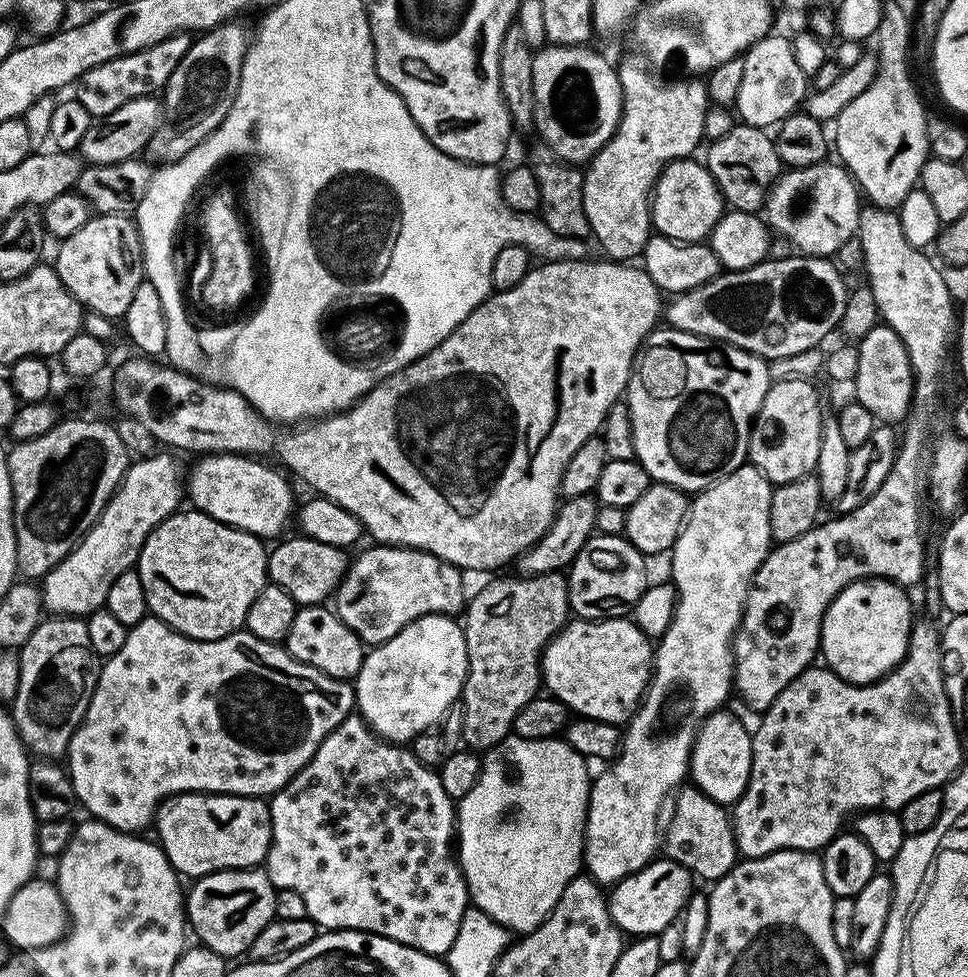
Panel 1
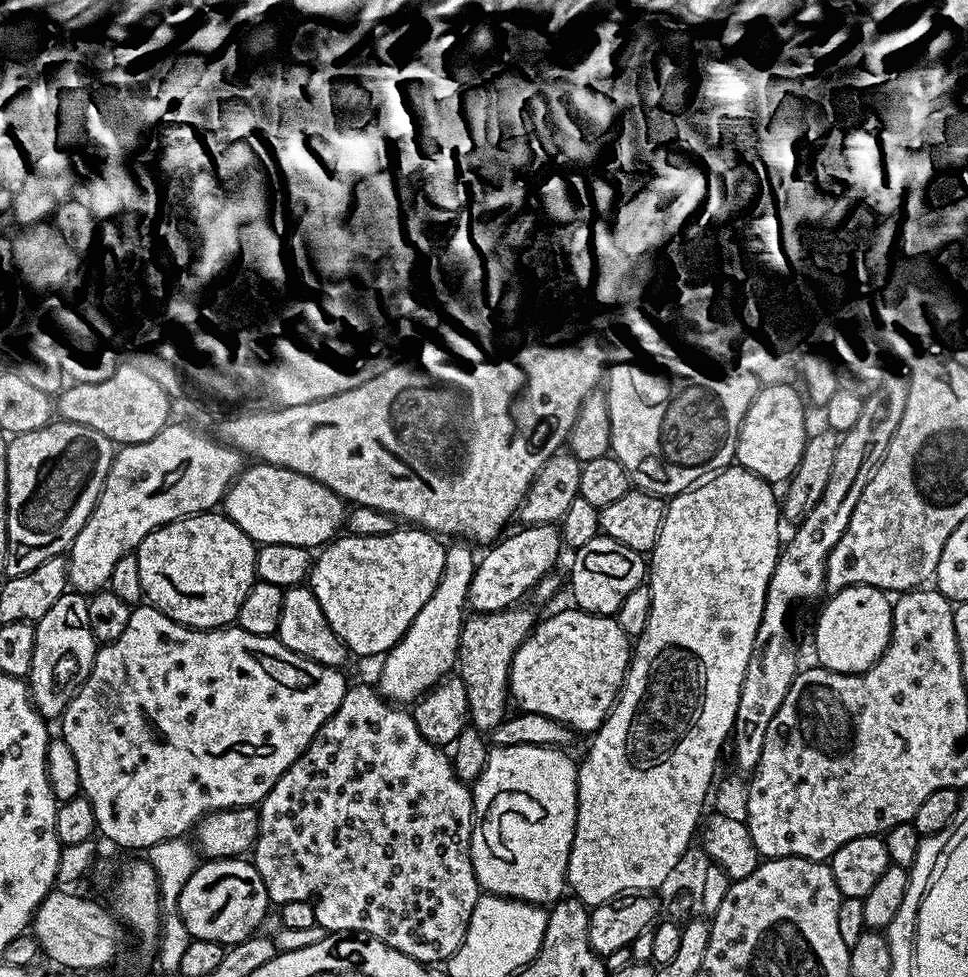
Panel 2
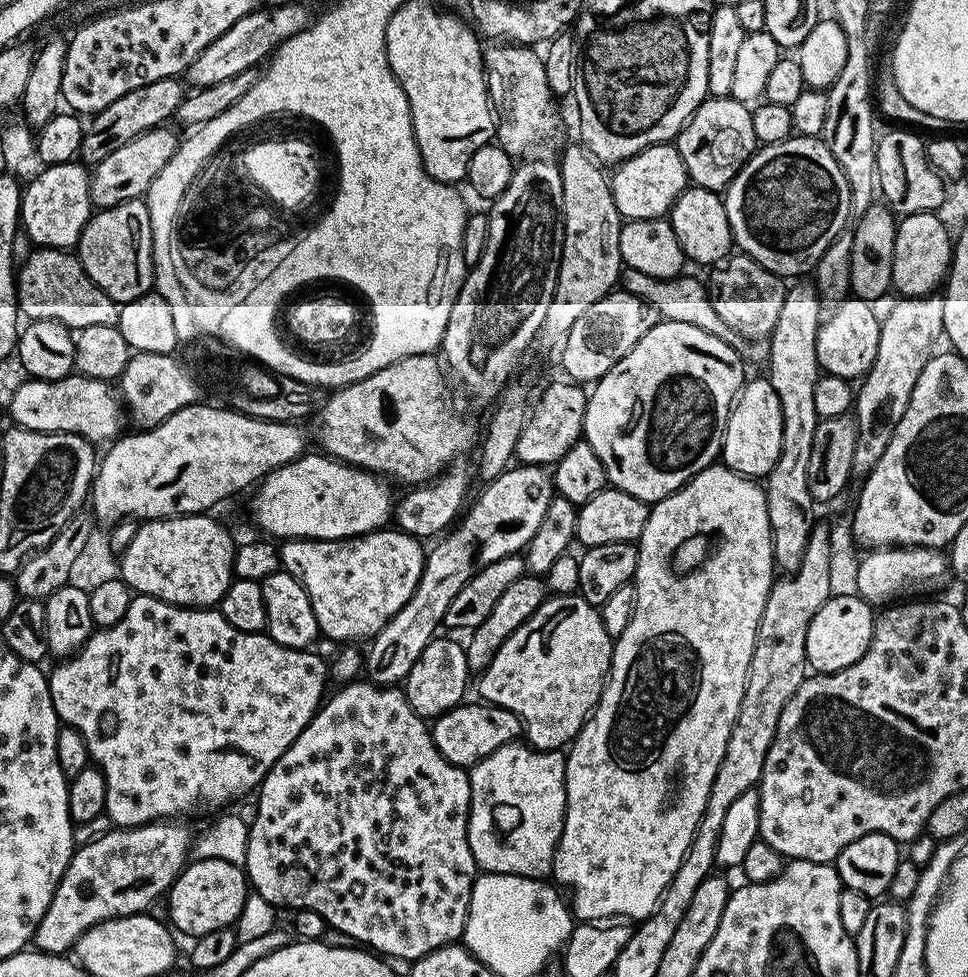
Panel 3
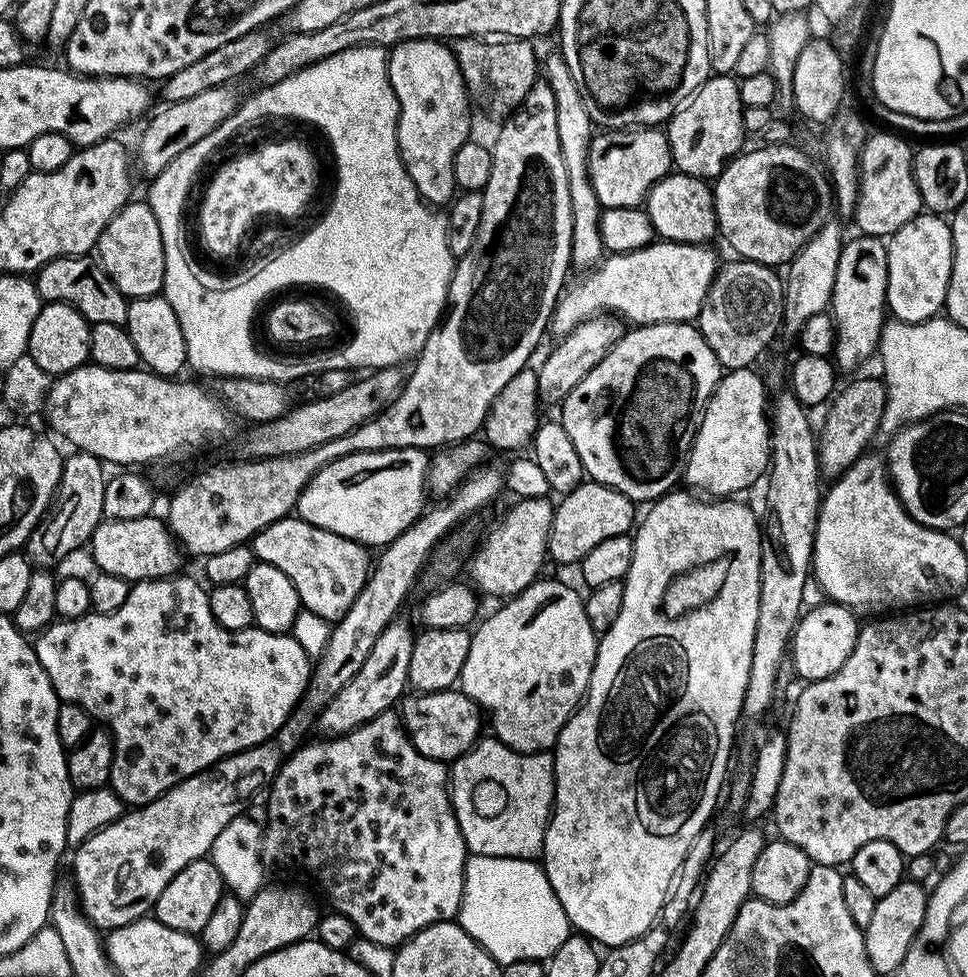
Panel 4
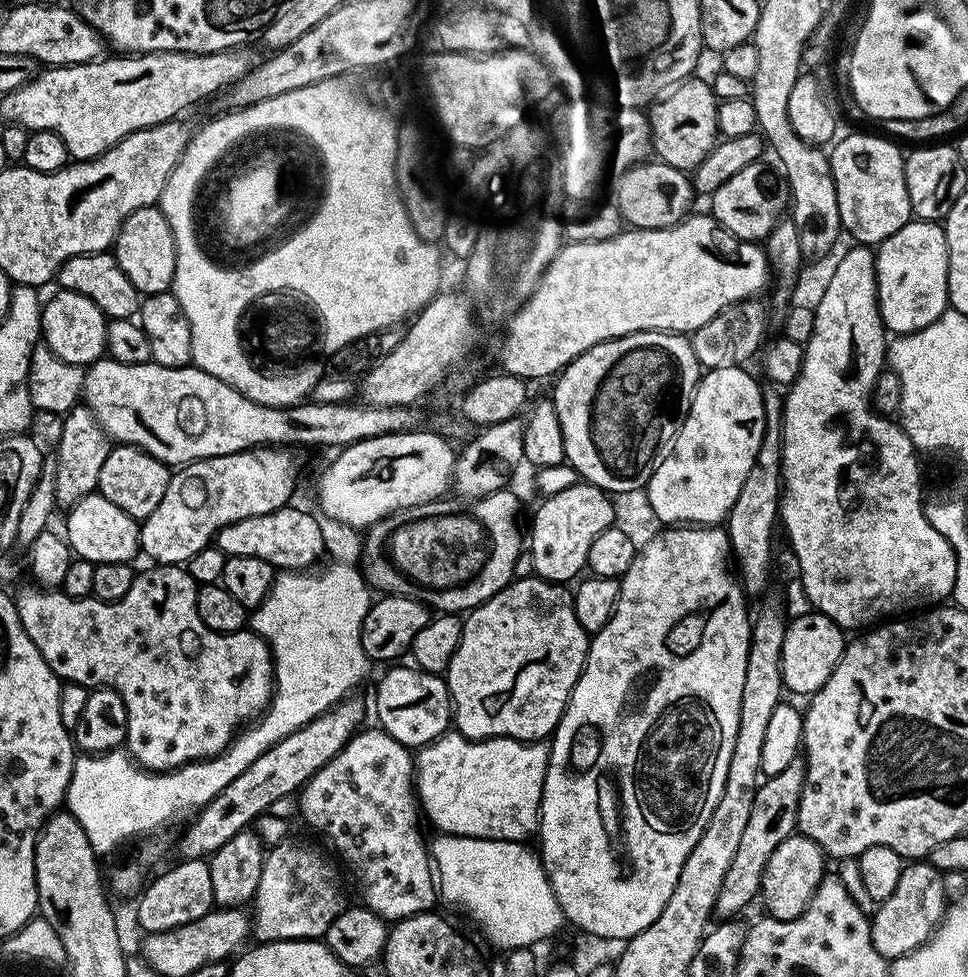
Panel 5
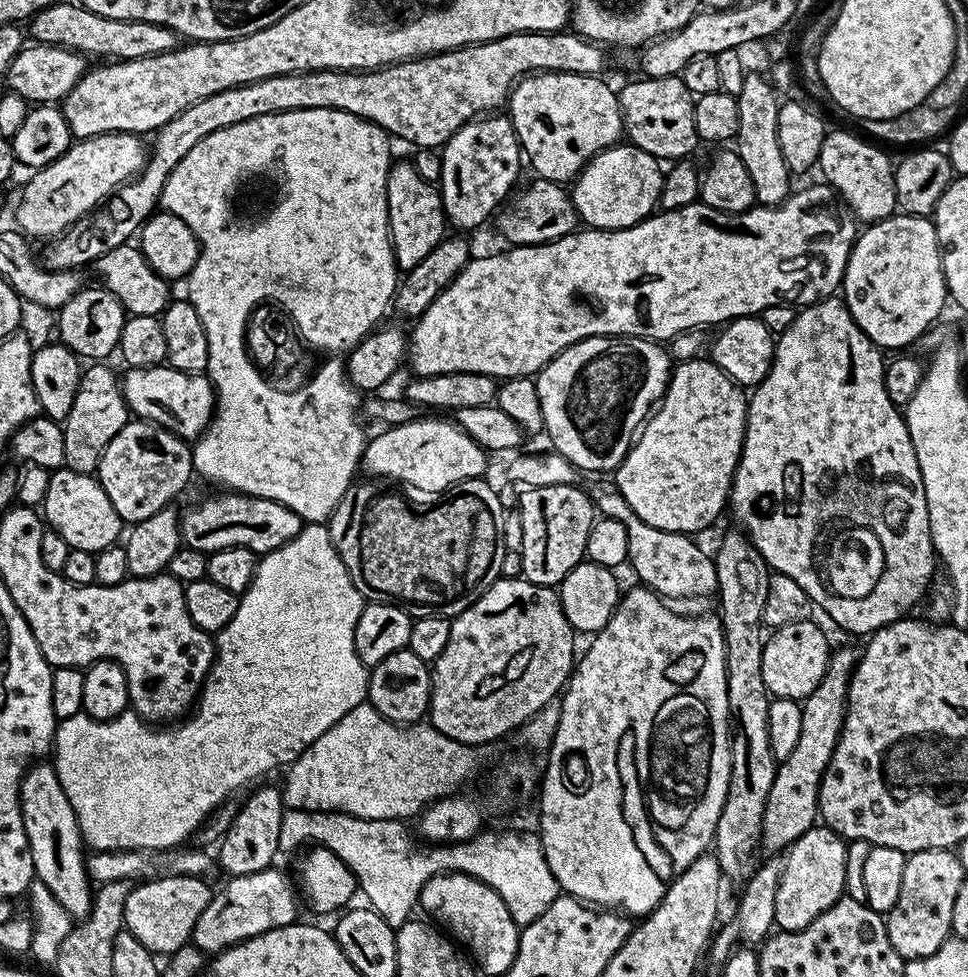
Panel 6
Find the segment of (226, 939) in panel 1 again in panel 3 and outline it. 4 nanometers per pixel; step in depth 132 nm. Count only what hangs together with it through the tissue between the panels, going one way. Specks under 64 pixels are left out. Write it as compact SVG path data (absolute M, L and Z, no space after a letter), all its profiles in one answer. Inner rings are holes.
M193 859L176 877L166 893L169 916L167 919L177 933L185 932L189 938L205 936L214 930L232 928L242 914L249 893L250 885L241 865L228 861Z

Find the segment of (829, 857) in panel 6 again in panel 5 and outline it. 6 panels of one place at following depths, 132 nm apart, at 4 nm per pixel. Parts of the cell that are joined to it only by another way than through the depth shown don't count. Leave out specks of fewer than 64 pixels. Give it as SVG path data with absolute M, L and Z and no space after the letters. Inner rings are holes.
M793 834L786 842L778 842L774 854L770 854L770 862L766 862L766 870L762 870L759 899L764 900L763 911L776 920L793 920L801 916L826 874L824 863L824 851L810 838Z

